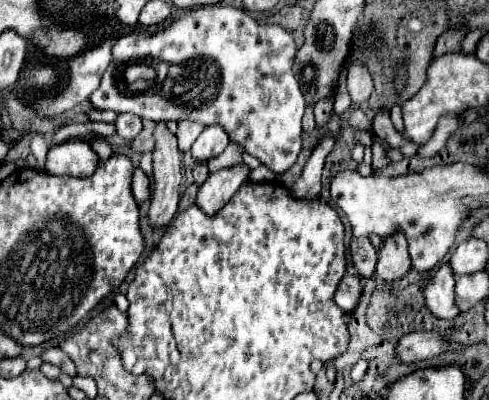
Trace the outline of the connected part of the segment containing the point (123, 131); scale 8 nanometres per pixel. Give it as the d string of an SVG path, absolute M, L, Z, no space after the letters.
M121 113L115 119L115 129L117 129L117 135L131 141L141 131L141 119L137 115L133 115L133 113Z

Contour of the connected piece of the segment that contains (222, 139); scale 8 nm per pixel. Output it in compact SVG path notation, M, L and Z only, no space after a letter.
M211 125L205 127L203 133L197 137L197 141L191 147L191 155L197 163L207 163L211 157L217 157L225 147L229 145L229 135L223 127Z

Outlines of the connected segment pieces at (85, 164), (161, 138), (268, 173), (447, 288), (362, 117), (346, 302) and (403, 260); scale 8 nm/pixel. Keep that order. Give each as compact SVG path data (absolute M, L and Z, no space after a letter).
M69 139L51 147L47 155L45 171L53 175L85 177L85 175L93 175L93 171L97 169L97 161L99 161L99 155L93 151L89 141Z
M165 121L155 123L155 149L153 149L153 193L149 199L147 223L155 227L167 227L177 211L179 203L179 183L181 183L181 151L177 147L177 137L167 129Z
M263 164L253 169L249 175L249 180L253 182L269 182L274 181L275 178L276 174Z
M443 265L433 281L425 289L425 303L429 311L439 319L455 319L461 311L457 311L455 303L455 291L453 285L457 283L457 277L453 275L453 269L449 265Z
M355 109L349 115L349 123L351 123L353 129L363 129L363 131L369 131L369 133L371 133L371 127L373 127L373 119L369 119L361 109Z
M345 275L335 291L335 303L345 311L351 313L361 297L361 277L359 275Z
M393 233L383 241L383 247L379 251L377 261L377 277L395 283L403 279L411 269L411 257L407 251L407 241L403 233Z

